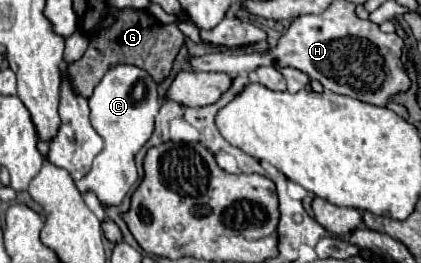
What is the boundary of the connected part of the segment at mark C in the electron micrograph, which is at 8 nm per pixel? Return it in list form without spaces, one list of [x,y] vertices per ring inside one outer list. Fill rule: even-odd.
[[[113,66],[95,86],[89,98],[89,120],[95,132],[103,138],[105,148],[95,156],[91,170],[77,182],[79,192],[93,192],[103,208],[119,206],[131,186],[137,182],[135,154],[145,146],[155,128],[155,116],[161,108],[157,84],[137,66]]]

